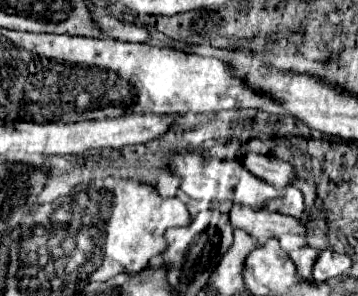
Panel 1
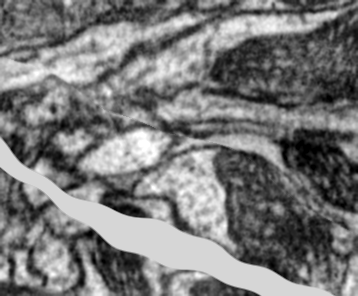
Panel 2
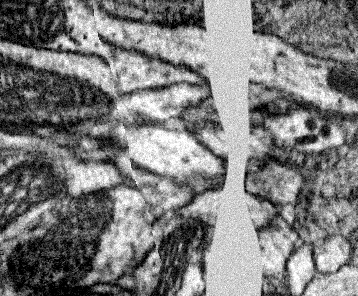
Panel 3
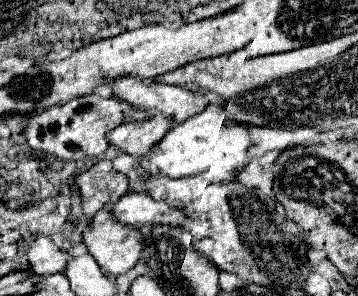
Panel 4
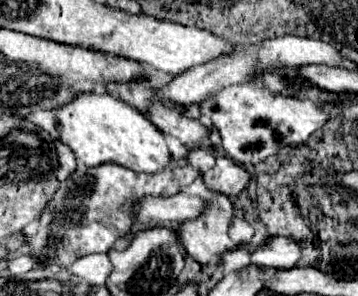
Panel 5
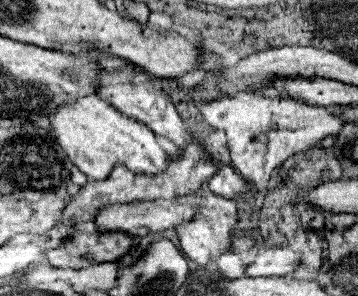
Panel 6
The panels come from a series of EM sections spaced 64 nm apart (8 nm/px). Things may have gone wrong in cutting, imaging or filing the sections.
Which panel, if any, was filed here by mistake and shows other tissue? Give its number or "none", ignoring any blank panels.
none

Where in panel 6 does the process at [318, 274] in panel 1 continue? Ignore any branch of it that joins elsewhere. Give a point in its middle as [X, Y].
[273, 262]

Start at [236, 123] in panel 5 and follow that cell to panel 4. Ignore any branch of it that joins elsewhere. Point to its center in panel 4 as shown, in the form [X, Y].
[77, 130]

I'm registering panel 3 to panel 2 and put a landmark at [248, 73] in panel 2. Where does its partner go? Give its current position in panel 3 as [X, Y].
[86, 107]

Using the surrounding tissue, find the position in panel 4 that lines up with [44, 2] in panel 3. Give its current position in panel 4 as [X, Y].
[296, 0]

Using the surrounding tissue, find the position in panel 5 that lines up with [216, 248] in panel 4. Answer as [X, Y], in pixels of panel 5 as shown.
[109, 231]

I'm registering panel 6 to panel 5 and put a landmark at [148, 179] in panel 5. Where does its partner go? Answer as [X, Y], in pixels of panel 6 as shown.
[155, 189]

